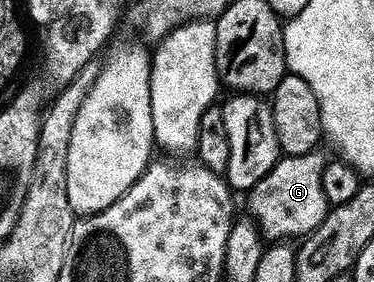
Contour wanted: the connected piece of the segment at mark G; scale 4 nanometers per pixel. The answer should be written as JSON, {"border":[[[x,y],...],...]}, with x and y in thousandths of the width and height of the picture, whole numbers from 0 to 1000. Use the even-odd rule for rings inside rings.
{"border":[[[858,543],[757,557],[735,599],[725,599],[725,613],[714,613],[714,628],[703,628],[703,642],[693,642],[693,656],[663,681],[674,787],[684,791],[690,819],[711,851],[805,855],[864,798],[885,745],[864,684],[872,574],[872,553],[858,553]]]}

